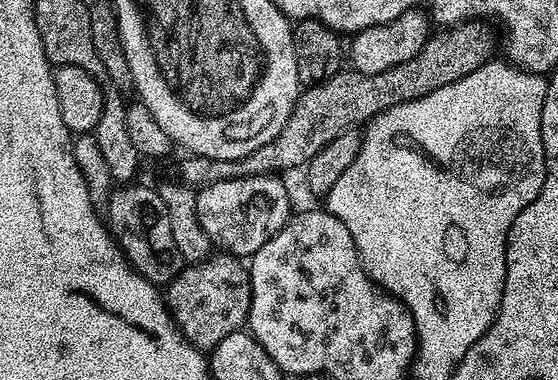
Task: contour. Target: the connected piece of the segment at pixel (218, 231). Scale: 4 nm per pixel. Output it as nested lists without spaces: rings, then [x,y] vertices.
[[[276,174],[239,177],[231,181],[215,181],[215,185],[207,185],[197,191],[199,221],[203,225],[203,233],[207,233],[214,248],[238,257],[252,257],[271,236],[279,233],[279,229],[283,229],[291,214],[291,208],[289,208],[289,191],[281,179],[284,178]]]

